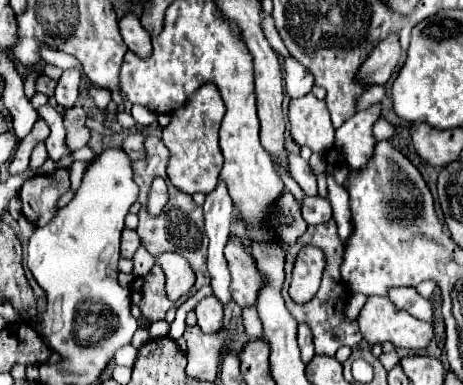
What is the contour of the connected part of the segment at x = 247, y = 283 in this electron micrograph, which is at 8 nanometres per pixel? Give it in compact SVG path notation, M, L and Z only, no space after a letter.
M234 238L228 240L224 254L226 254L228 270L230 270L230 276L232 276L232 282L230 282L232 300L240 308L256 306L258 292L262 290L262 284L264 284L264 280L262 280L264 276L256 268L252 254L248 254L246 248L238 246L238 242L234 242Z

